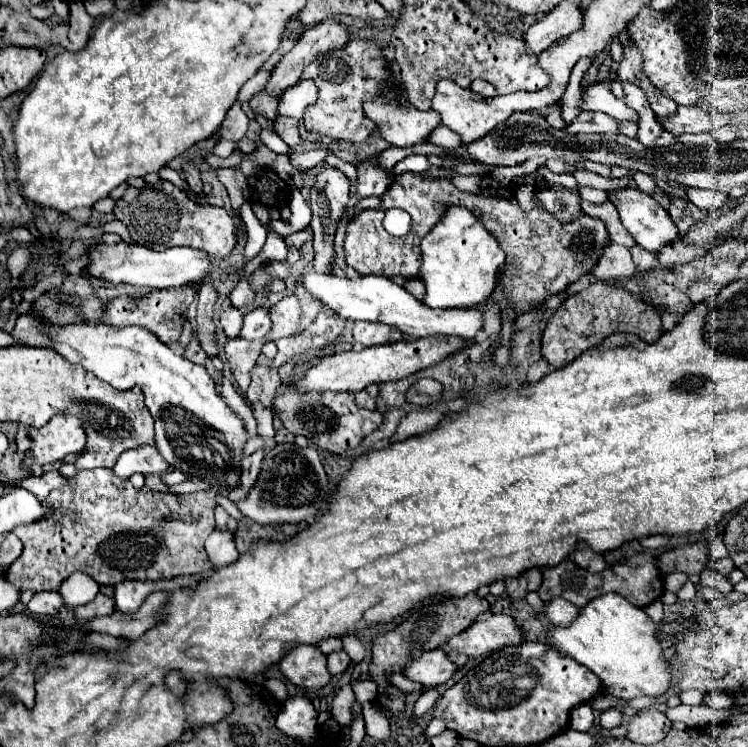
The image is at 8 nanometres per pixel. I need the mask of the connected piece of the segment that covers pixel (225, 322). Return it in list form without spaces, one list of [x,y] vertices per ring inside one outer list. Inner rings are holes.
[[[234,307],[222,311],[220,323],[222,323],[222,327],[224,327],[224,333],[226,333],[228,337],[236,337],[236,335],[240,333],[240,329],[242,329],[242,319],[244,319],[244,315],[242,315],[238,309],[234,309]]]

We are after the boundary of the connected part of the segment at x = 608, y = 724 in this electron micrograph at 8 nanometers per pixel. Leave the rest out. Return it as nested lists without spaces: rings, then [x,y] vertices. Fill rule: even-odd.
[[[612,707],[612,709],[608,709],[608,711],[602,713],[600,723],[602,723],[604,729],[614,729],[614,727],[618,727],[622,723],[622,713],[616,707]]]

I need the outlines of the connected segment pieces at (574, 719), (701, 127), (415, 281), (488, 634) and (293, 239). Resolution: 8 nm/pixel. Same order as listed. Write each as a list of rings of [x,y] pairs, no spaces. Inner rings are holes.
[[[578,705],[578,707],[574,707],[570,711],[570,723],[568,723],[568,727],[574,729],[574,731],[590,731],[592,729],[592,721],[594,721],[592,707],[590,705],[588,707]]]
[[[678,107],[676,115],[666,117],[664,121],[660,121],[656,117],[656,121],[660,123],[660,127],[672,135],[682,135],[682,133],[700,133],[700,131],[712,131],[718,129],[722,125],[730,123],[730,113],[716,113],[710,115],[704,109],[696,109],[696,107]]]
[[[410,277],[410,279],[406,279],[402,287],[404,287],[408,293],[412,293],[418,301],[422,301],[422,299],[424,299],[426,287],[424,285],[424,281],[422,281],[420,277]]]
[[[486,615],[452,637],[444,649],[458,649],[468,657],[480,657],[508,645],[522,645],[522,641],[524,635],[520,635],[520,627],[510,615]]]
[[[308,226],[304,230],[294,233],[294,235],[282,237],[282,239],[284,239],[284,243],[286,243],[288,247],[300,247],[306,239],[310,239],[311,237],[313,237],[313,231],[310,226]]]

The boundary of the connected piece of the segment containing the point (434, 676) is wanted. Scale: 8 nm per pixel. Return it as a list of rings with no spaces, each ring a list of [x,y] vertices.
[[[432,649],[420,659],[410,661],[410,665],[404,669],[404,675],[422,683],[424,687],[438,687],[440,683],[446,683],[456,671],[458,667],[448,659],[444,649]]]

